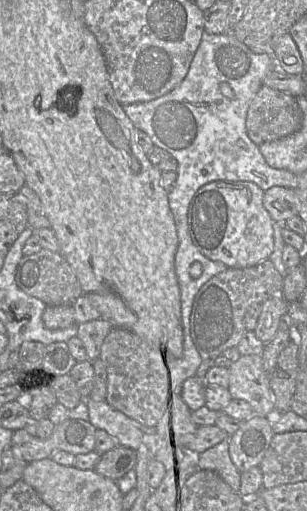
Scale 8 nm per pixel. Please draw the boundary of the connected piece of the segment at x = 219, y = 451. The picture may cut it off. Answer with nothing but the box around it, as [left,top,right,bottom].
[196,435,241,492]

